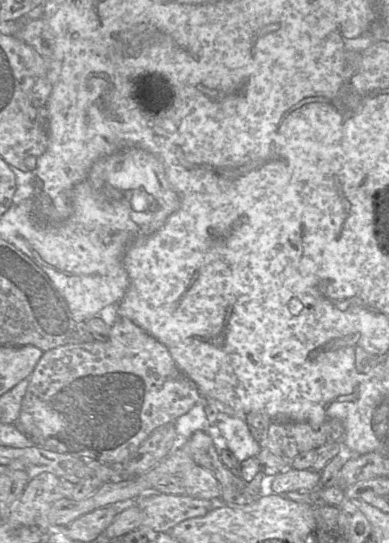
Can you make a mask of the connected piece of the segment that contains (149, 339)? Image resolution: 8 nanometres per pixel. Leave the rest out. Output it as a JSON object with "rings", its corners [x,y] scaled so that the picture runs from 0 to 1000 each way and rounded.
{"rings":[[[303,584],[285,600],[275,628],[229,632],[188,632],[152,637],[111,650],[82,689],[75,709],[57,737],[54,755],[41,777],[44,786],[98,821],[149,834],[172,834],[201,842],[254,849],[275,856],[308,858],[326,851],[352,832],[362,818],[406,786],[447,777],[458,768],[483,759],[517,738],[517,724],[504,703],[486,694],[447,665],[440,650],[406,624],[342,595],[324,584]]]}

